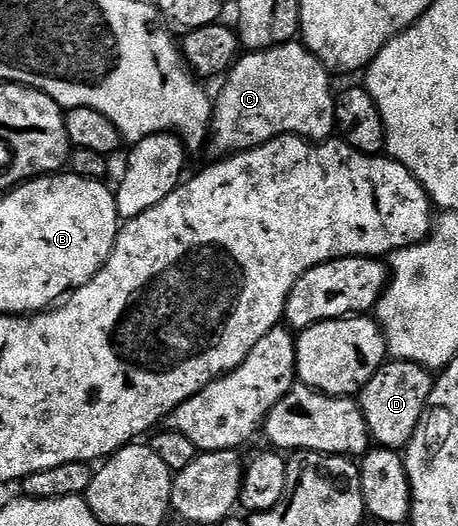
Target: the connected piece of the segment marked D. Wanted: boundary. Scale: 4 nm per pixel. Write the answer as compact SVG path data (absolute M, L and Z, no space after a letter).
M388 361L377 366L376 376L369 379L358 396L360 408L366 417L369 436L379 446L388 447L391 451L400 451L407 447L414 437L422 413L428 408L433 382L433 372L416 363Z

